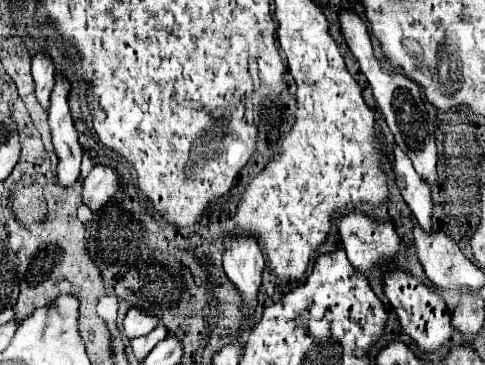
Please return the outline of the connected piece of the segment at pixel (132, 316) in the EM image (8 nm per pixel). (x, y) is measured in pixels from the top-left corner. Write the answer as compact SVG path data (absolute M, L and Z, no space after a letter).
M130 309L124 319L124 335L128 339L136 339L140 335L148 335L156 325L158 321L154 321L150 313L142 313L142 309Z

